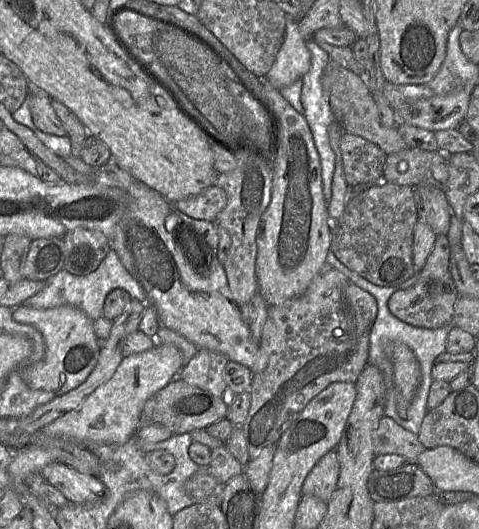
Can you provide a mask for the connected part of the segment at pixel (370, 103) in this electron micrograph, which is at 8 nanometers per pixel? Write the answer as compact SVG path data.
M338 66L329 101L335 120L344 131L358 135L376 144L387 156L409 148L399 134L398 127L388 128L381 124L376 103L367 84L351 70Z

